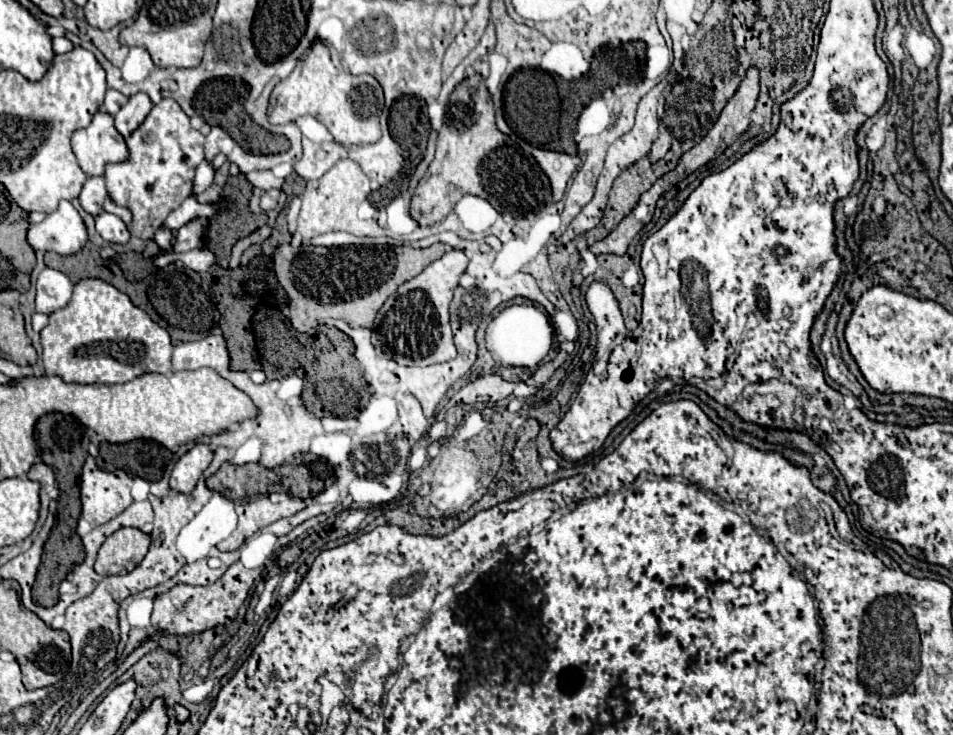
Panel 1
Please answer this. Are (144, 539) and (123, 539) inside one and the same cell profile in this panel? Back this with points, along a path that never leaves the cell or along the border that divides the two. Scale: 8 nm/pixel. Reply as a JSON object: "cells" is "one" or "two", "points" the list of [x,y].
{"cells":"one","points":[[133,542]]}

